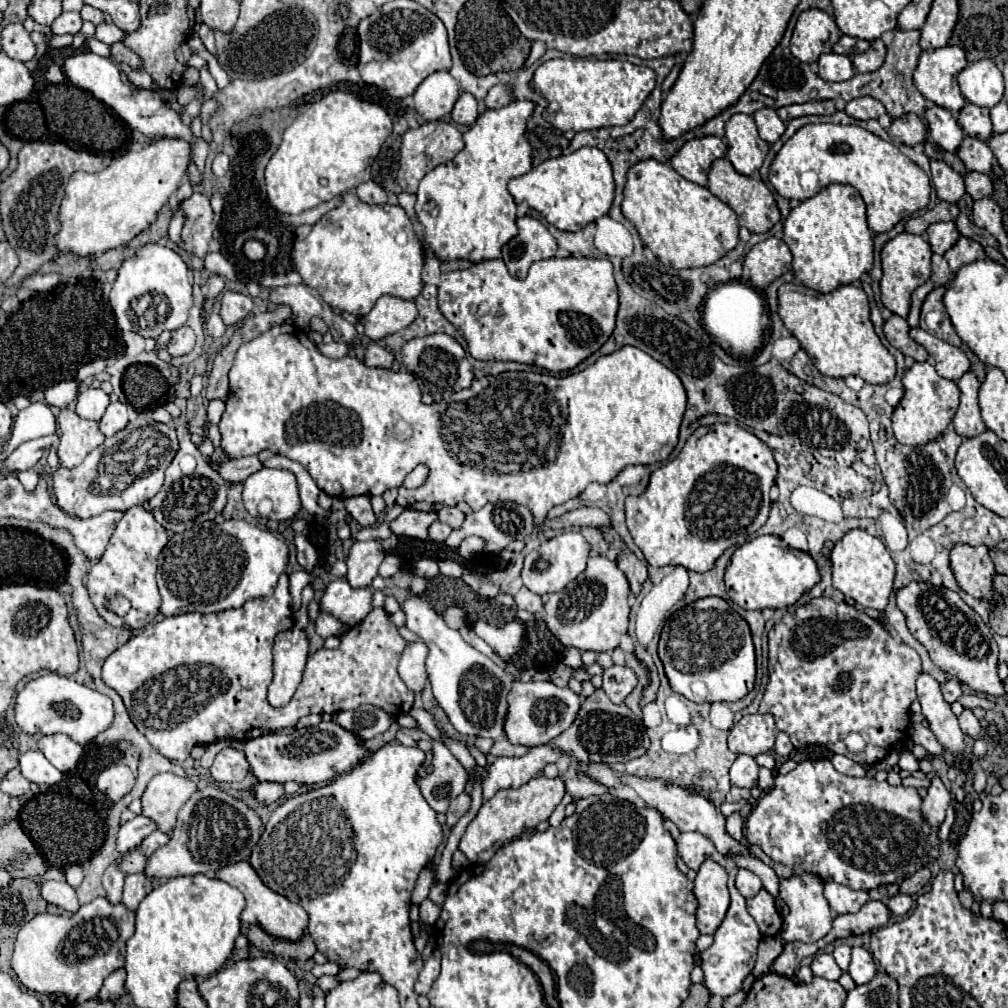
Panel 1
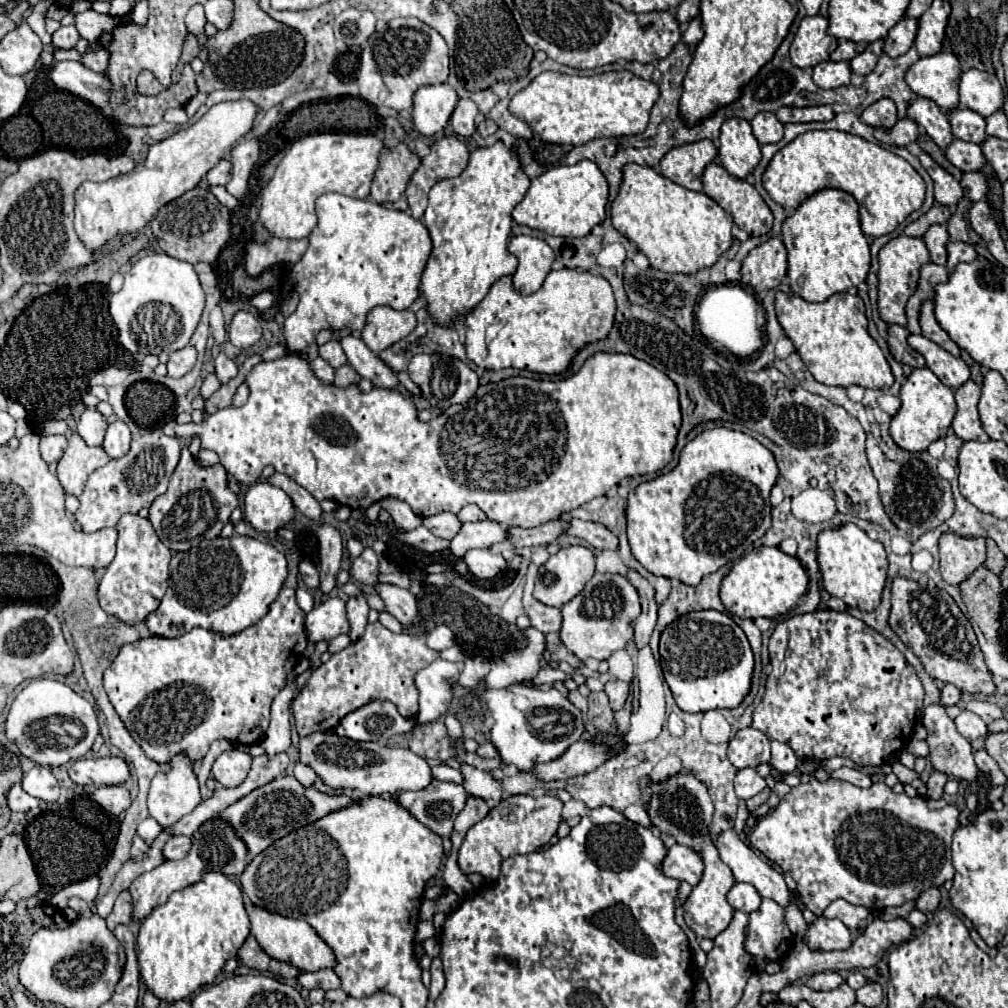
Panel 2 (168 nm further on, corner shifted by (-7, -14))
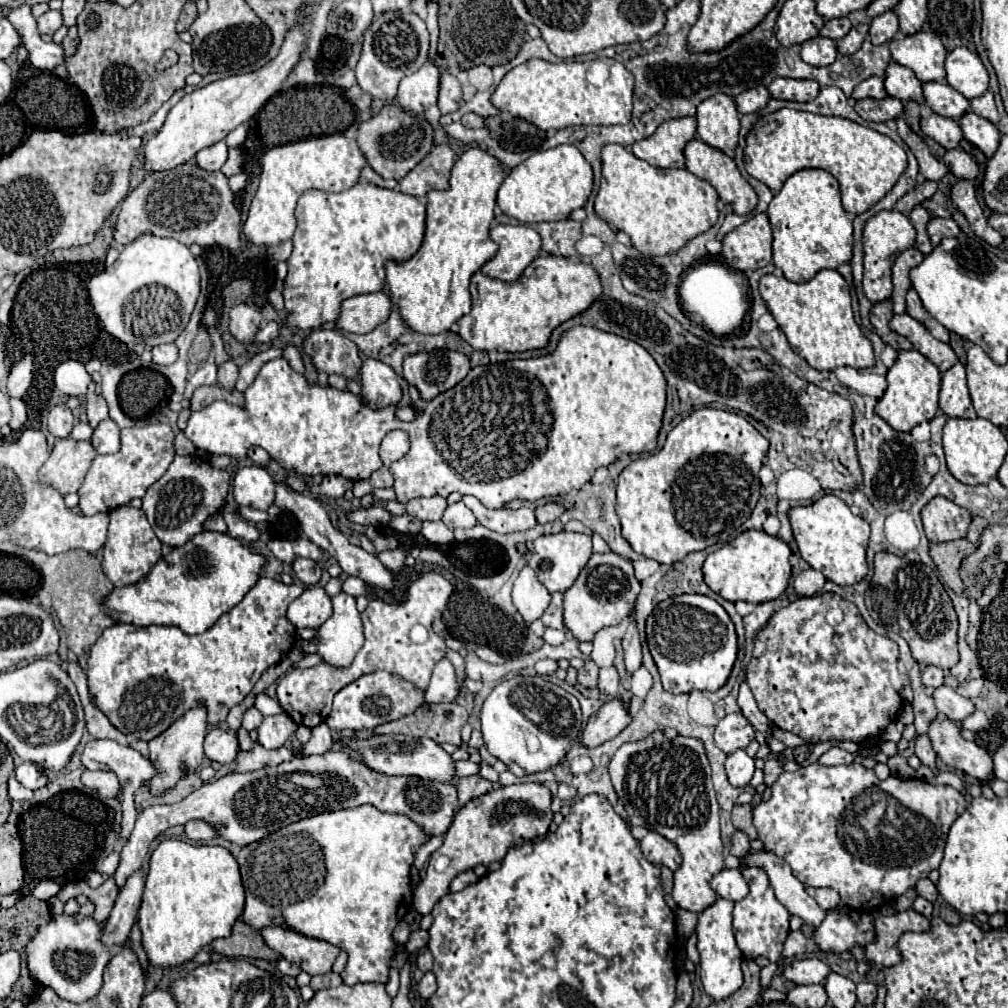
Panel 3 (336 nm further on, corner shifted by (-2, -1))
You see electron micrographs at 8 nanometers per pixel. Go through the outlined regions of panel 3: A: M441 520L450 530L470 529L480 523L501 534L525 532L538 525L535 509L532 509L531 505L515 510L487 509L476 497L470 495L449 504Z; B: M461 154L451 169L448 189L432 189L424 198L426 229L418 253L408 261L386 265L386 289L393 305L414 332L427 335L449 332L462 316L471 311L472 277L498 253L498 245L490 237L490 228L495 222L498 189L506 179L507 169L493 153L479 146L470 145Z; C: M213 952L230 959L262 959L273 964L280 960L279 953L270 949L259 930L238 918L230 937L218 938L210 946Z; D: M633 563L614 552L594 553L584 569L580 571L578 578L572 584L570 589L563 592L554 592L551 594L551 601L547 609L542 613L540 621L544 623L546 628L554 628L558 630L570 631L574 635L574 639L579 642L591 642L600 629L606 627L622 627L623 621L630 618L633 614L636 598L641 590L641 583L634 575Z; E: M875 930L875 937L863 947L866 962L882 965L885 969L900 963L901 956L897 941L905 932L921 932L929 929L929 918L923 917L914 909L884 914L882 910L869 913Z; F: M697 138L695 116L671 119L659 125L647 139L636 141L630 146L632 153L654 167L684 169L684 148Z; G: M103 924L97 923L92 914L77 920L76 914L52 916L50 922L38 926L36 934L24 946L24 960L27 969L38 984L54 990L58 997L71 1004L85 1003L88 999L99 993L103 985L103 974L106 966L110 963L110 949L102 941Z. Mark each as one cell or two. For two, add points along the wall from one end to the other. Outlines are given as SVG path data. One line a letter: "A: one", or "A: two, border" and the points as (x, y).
A: two, border (461, 500), (475, 516), (478, 523)
B: one
C: one
D: two, border (563, 592), (562, 622), (567, 629)
E: one
F: one
G: one

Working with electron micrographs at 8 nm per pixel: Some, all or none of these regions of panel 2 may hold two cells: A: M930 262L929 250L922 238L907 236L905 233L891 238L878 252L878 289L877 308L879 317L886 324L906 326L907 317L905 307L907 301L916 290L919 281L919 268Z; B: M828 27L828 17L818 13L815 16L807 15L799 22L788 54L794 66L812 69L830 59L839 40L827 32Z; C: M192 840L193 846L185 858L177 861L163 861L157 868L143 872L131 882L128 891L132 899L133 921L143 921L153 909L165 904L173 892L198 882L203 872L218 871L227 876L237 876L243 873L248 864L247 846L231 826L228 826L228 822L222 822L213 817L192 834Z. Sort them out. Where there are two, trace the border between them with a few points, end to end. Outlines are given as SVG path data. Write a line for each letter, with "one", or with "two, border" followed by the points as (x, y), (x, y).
A: one
B: one
C: one

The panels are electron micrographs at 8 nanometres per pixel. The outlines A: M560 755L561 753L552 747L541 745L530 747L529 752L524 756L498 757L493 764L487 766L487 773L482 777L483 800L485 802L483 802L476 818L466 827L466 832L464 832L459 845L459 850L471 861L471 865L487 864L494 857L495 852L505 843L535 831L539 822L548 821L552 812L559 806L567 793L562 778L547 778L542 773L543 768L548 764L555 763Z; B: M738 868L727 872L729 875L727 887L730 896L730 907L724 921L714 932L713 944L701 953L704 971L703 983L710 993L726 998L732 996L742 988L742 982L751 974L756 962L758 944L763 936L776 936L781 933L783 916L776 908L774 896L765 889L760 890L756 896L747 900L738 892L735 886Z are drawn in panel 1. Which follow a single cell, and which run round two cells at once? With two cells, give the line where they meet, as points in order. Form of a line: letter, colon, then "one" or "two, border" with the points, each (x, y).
A: two, border (541, 774), (532, 777), (516, 788), (500, 788), (485, 801)
B: two, border (747, 900), (745, 902), (746, 909), (762, 936)

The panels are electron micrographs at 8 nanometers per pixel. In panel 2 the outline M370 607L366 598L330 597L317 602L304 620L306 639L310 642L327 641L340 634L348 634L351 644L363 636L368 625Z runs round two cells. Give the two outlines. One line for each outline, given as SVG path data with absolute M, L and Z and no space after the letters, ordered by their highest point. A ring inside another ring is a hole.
M330 597L317 602L304 620L306 639L310 642L327 641L340 634L348 634L350 627L346 615L346 598Z
M363 596L346 598L346 615L349 622L349 638L355 644L363 636L368 625L370 607Z

